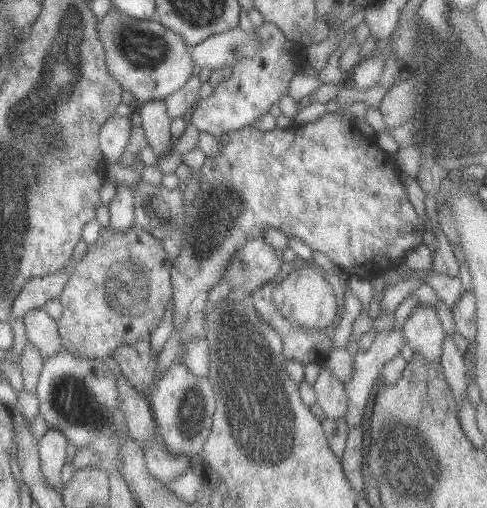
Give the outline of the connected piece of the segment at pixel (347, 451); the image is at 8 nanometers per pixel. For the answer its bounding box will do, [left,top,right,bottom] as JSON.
[339,428,362,491]

